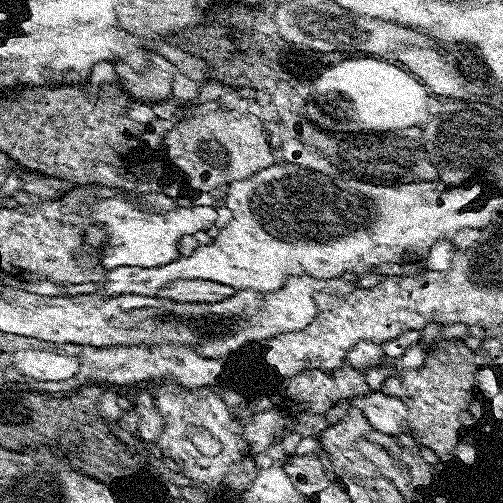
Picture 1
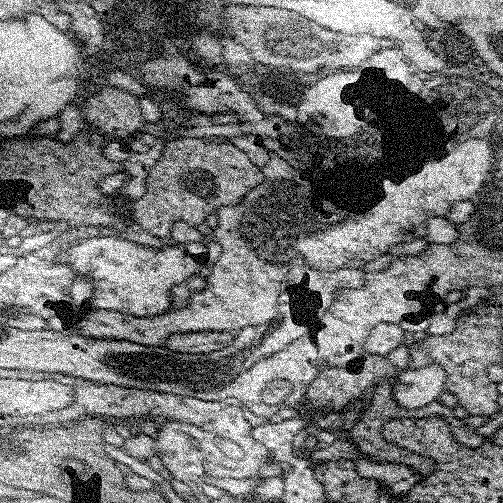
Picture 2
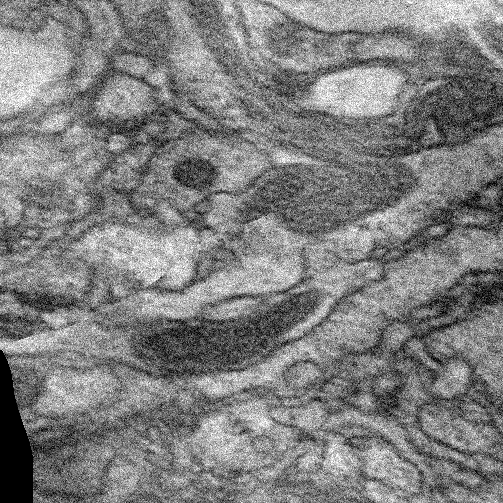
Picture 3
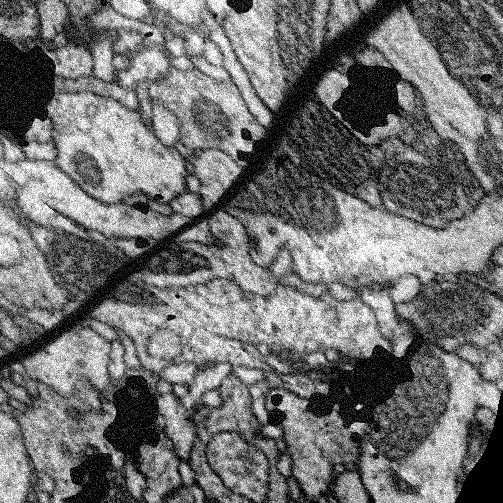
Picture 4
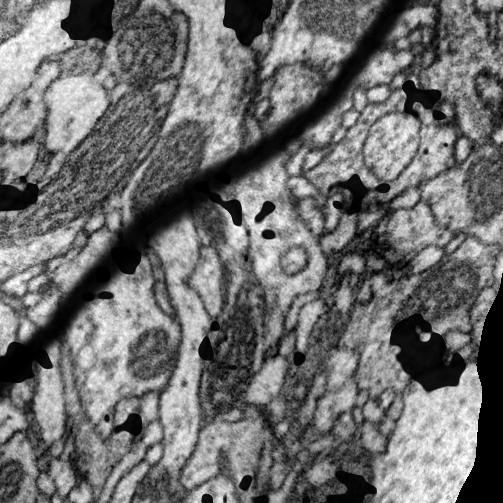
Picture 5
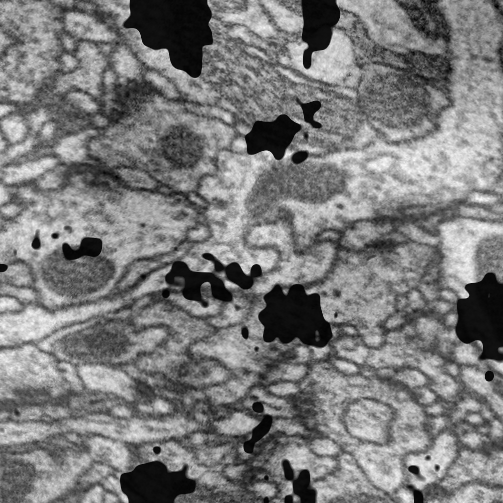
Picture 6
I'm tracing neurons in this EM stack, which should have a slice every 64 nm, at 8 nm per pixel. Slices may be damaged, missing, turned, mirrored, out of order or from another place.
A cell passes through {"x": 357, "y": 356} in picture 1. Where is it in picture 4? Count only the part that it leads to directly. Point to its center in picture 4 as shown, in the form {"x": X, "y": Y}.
{"x": 250, "y": 377}

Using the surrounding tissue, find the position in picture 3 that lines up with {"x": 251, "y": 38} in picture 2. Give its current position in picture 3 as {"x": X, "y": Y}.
{"x": 261, "y": 36}

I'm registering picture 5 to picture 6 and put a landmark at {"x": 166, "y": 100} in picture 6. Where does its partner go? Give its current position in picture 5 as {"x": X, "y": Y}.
{"x": 54, "y": 271}

